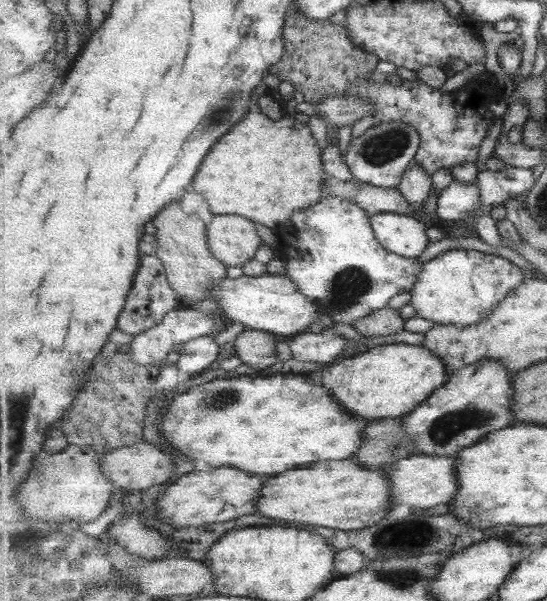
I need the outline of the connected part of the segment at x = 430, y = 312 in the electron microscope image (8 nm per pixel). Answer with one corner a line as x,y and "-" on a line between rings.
452,249
423,265
423,273
411,292
411,306
418,316
437,325
475,326
490,317
528,275
509,259
478,250

